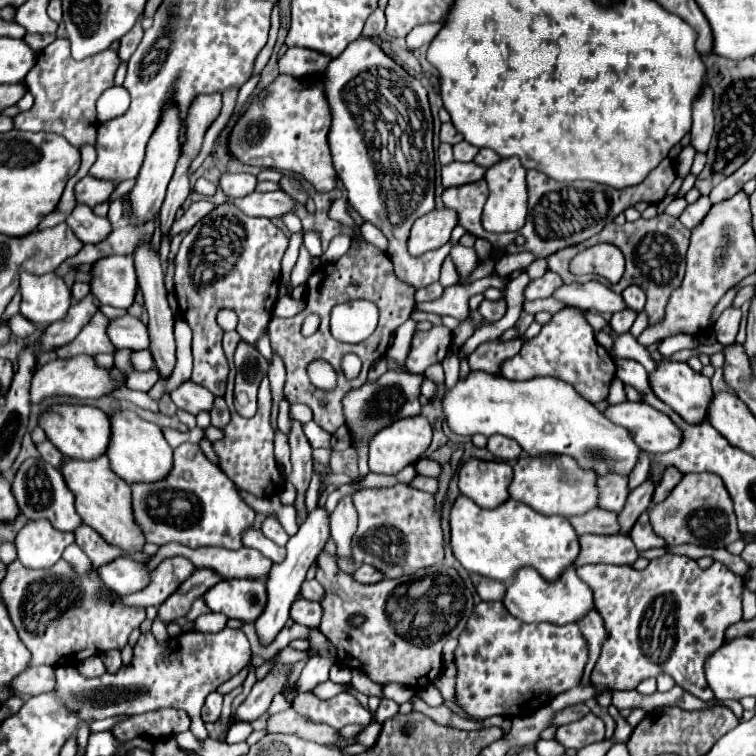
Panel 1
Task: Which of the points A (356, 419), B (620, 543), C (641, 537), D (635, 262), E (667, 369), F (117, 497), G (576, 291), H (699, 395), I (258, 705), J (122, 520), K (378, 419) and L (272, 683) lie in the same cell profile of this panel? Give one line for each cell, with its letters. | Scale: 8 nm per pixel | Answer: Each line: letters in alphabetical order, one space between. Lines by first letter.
A K
B
C
D
E H
F J
G
I L

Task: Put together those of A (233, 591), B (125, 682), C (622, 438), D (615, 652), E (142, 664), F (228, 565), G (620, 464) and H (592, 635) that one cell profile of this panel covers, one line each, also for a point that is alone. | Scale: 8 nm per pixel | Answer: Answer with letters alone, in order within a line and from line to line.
A
B E
C G
D
F
H

